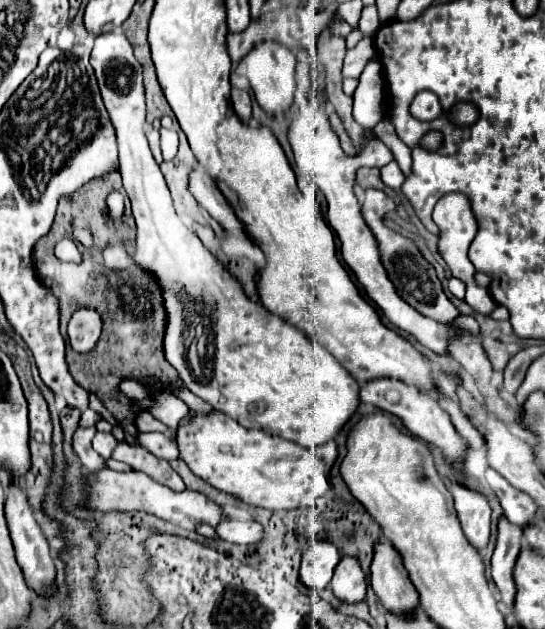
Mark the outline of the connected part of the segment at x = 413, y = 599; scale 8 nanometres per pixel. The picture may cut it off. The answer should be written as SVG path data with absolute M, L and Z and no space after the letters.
M386 539L374 545L372 589L386 611L410 613L418 607L418 593L402 563L402 555Z

